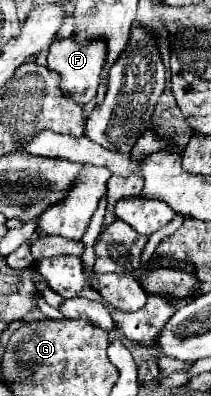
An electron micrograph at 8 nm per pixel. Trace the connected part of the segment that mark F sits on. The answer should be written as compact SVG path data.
M68 36L58 42L58 48L50 48L48 68L62 76L62 90L66 94L70 94L78 104L88 104L96 96L106 54L108 54L108 44L106 44L106 38L102 36L90 38L90 40L78 40L76 36Z

